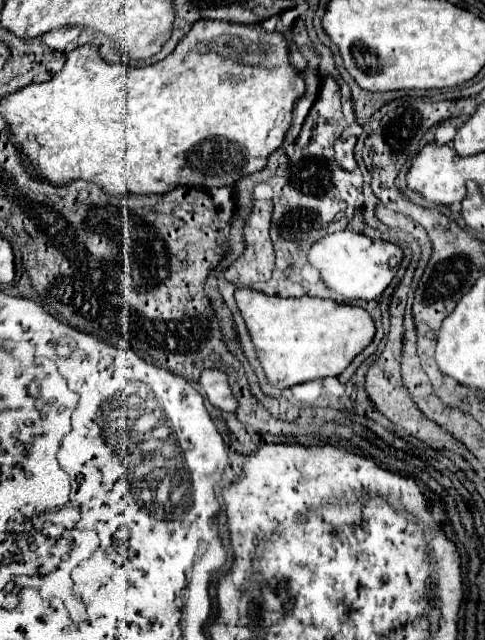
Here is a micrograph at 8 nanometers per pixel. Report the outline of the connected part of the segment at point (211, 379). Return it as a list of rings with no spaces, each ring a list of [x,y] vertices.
[[[203,371],[199,385],[203,387],[209,403],[221,411],[235,411],[237,401],[231,393],[231,387],[227,383],[227,375],[223,371]]]

